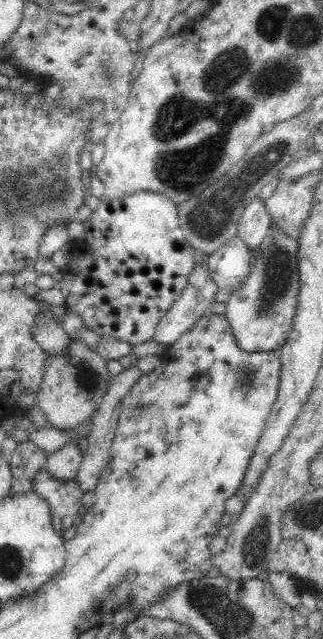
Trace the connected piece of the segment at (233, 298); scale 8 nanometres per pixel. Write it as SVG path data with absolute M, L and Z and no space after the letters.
M275 222L270 223L270 235L273 236L271 244L253 258L251 271L232 290L226 302L226 321L232 329L235 343L246 352L276 350L289 335L295 315L300 290L299 238L290 237Z

